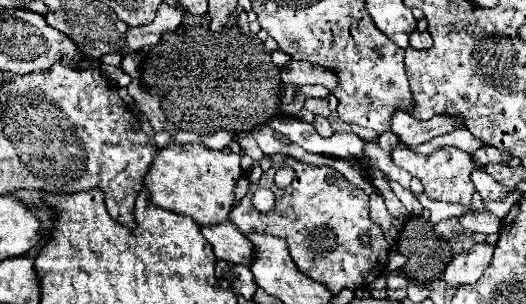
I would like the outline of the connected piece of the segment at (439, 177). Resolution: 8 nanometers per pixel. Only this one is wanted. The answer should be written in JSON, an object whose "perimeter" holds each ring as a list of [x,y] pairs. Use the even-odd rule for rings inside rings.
{"perimeter":[[[398,142],[398,146],[392,150],[392,162],[410,172],[412,176],[420,178],[420,182],[424,184],[424,194],[430,198],[430,200],[440,200],[440,202],[450,202],[450,204],[462,204],[462,206],[472,206],[472,196],[476,192],[474,184],[472,184],[472,172],[474,170],[484,170],[482,164],[476,164],[474,162],[474,156],[464,152],[464,150],[458,150],[454,146],[442,146],[442,148],[436,148],[432,154],[424,156],[424,154],[418,154],[416,150],[408,148],[404,142]]]}

